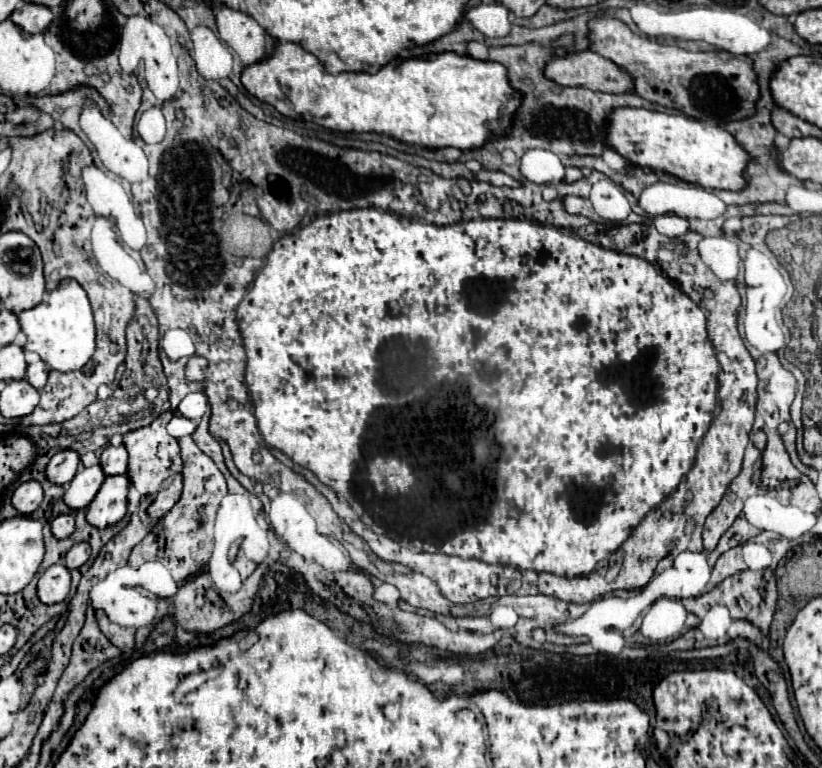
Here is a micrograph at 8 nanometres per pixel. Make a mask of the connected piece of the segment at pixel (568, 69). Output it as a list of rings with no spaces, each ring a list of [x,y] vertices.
[[[591,50],[555,56],[547,62],[545,76],[561,86],[585,86],[589,90],[611,94],[633,90],[631,78],[619,66]]]

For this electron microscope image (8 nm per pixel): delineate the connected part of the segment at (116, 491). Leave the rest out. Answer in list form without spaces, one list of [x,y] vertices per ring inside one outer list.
[[[107,476],[93,502],[85,508],[85,520],[95,528],[119,522],[127,512],[127,476]]]

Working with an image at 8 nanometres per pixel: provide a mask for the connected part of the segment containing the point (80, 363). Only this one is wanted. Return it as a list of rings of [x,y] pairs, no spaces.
[[[63,280],[59,288],[49,292],[41,304],[19,314],[19,326],[27,336],[23,350],[37,352],[41,360],[57,372],[73,372],[83,368],[95,352],[95,324],[89,298],[75,280]]]

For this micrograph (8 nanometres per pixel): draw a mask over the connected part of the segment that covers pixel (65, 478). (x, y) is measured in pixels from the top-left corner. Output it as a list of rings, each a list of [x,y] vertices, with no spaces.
[[[61,450],[57,452],[49,464],[47,464],[47,470],[45,470],[45,476],[51,484],[59,484],[59,486],[65,486],[73,480],[73,476],[77,474],[77,468],[79,468],[79,454],[73,452],[73,450]]]

